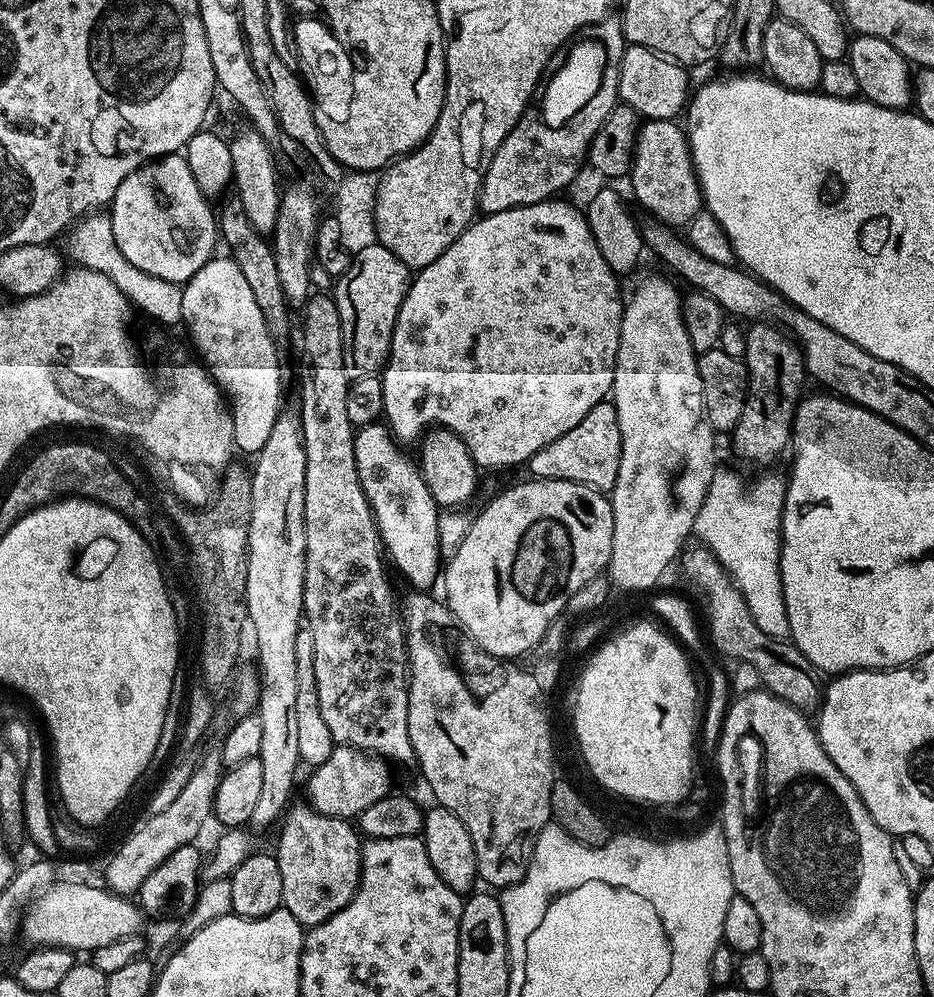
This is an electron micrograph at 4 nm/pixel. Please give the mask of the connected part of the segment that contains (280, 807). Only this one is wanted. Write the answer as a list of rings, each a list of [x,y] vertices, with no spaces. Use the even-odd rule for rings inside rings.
[[[285,407],[266,438],[266,446],[255,453],[256,469],[251,469],[252,509],[249,512],[248,526],[248,573],[246,574],[246,594],[248,604],[248,624],[250,632],[256,635],[256,652],[260,655],[260,698],[258,714],[262,718],[262,791],[254,805],[251,827],[268,828],[284,814],[292,794],[292,783],[296,780],[296,767],[302,761],[298,754],[298,722],[296,721],[296,703],[298,702],[298,662],[294,658],[296,636],[302,627],[304,611],[304,551],[306,534],[304,533],[304,487],[306,486],[306,454],[304,453],[304,431],[300,425],[300,413],[295,407]]]

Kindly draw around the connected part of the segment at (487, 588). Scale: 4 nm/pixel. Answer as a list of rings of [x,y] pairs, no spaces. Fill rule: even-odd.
[[[527,478],[521,484],[500,492],[480,513],[475,513],[470,530],[462,546],[458,546],[458,554],[454,554],[452,560],[447,561],[442,572],[442,584],[444,580],[444,596],[448,611],[455,616],[457,624],[467,630],[476,639],[480,648],[485,648],[489,656],[501,658],[520,658],[523,652],[528,652],[532,647],[539,645],[548,633],[548,627],[567,609],[570,598],[577,593],[590,579],[603,573],[608,567],[612,557],[614,546],[614,514],[612,513],[611,499],[597,488],[589,484],[579,484],[569,480],[541,480],[539,478]]]

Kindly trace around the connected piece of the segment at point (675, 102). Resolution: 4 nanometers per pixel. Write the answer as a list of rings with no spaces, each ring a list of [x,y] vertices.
[[[628,44],[620,52],[620,65],[618,67],[619,99],[636,111],[644,120],[676,120],[685,111],[686,101],[690,96],[688,76],[685,65],[677,64],[658,52],[652,52],[646,46]]]

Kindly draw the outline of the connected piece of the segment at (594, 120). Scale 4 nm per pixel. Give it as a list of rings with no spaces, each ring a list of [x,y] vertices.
[[[590,98],[592,104],[587,102],[569,121],[560,128],[553,127],[551,123],[543,119],[528,120],[522,118],[506,134],[502,146],[496,148],[492,160],[485,167],[484,181],[480,187],[478,197],[478,208],[481,213],[501,212],[507,208],[520,208],[524,204],[541,204],[544,200],[551,200],[576,176],[581,162],[587,157],[590,144],[595,138],[598,130],[602,128],[606,118],[610,116],[615,104],[604,104],[600,100]]]

